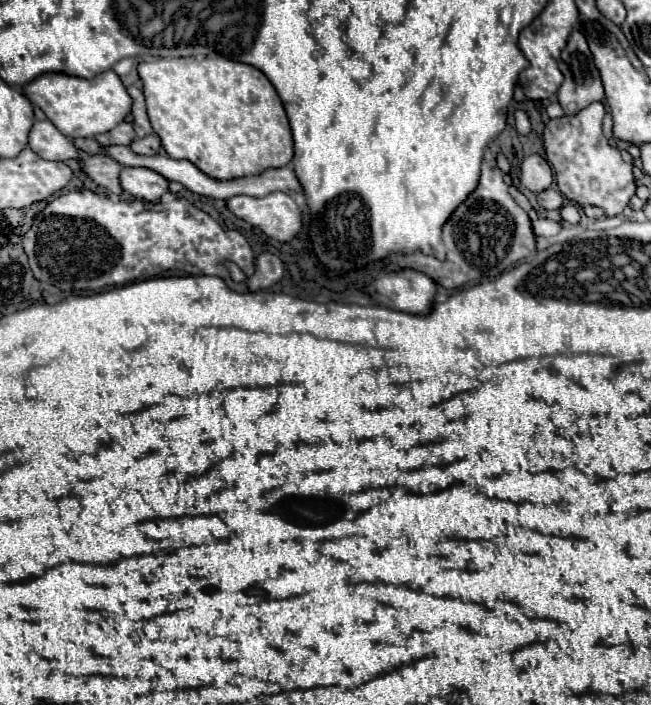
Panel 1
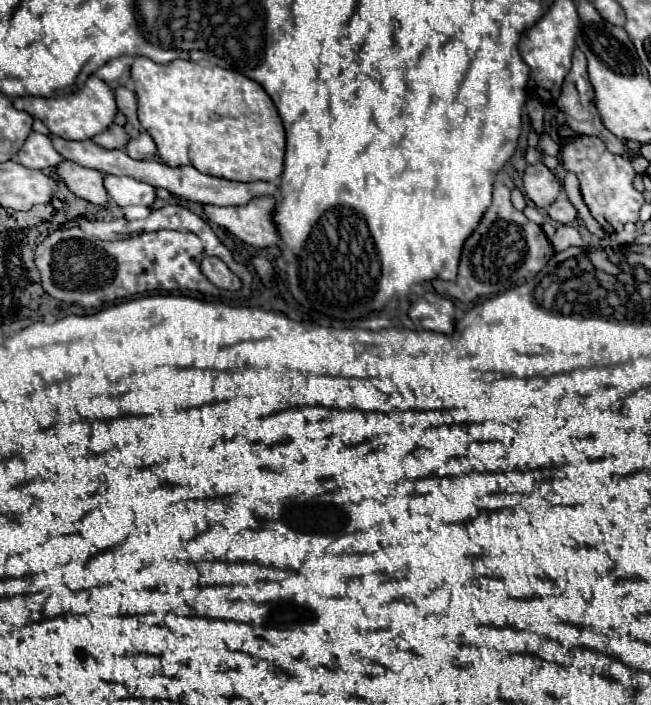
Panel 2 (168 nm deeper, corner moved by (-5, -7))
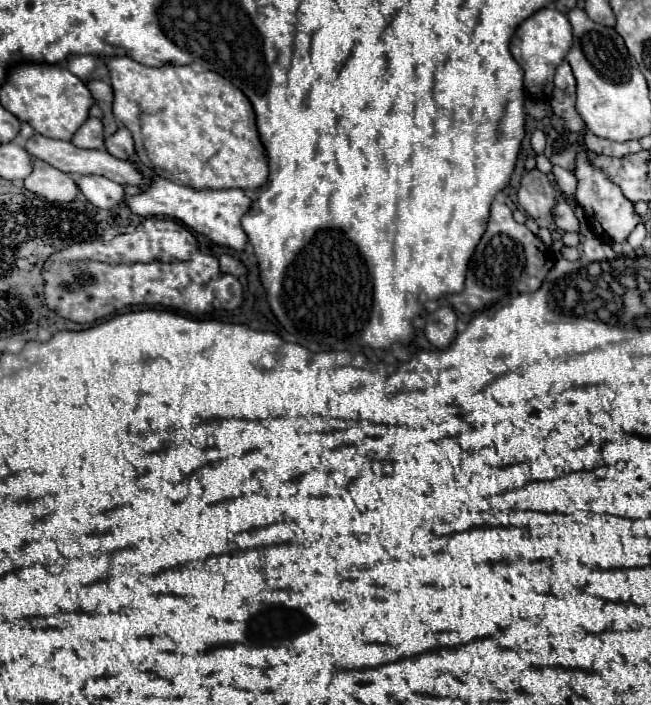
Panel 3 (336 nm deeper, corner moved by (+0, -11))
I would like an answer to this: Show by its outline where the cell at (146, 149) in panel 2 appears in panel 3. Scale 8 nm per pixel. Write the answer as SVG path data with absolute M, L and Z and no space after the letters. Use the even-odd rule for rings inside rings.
M119 125L119 131L115 135L105 139L105 147L117 159L131 159L131 157L135 157L133 137L131 137L129 129L123 127L123 125Z

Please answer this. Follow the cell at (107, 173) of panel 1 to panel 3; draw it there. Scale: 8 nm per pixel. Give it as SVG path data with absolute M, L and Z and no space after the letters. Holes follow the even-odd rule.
M41 159L33 161L33 173L25 179L25 189L57 203L75 201L81 197L81 189L69 173L63 173Z

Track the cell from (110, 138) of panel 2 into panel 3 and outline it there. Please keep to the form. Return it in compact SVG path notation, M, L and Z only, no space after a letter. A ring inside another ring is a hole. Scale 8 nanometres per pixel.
M89 117L87 123L77 131L73 137L73 143L81 149L103 149L105 147L105 135L103 135L103 123L95 117Z

